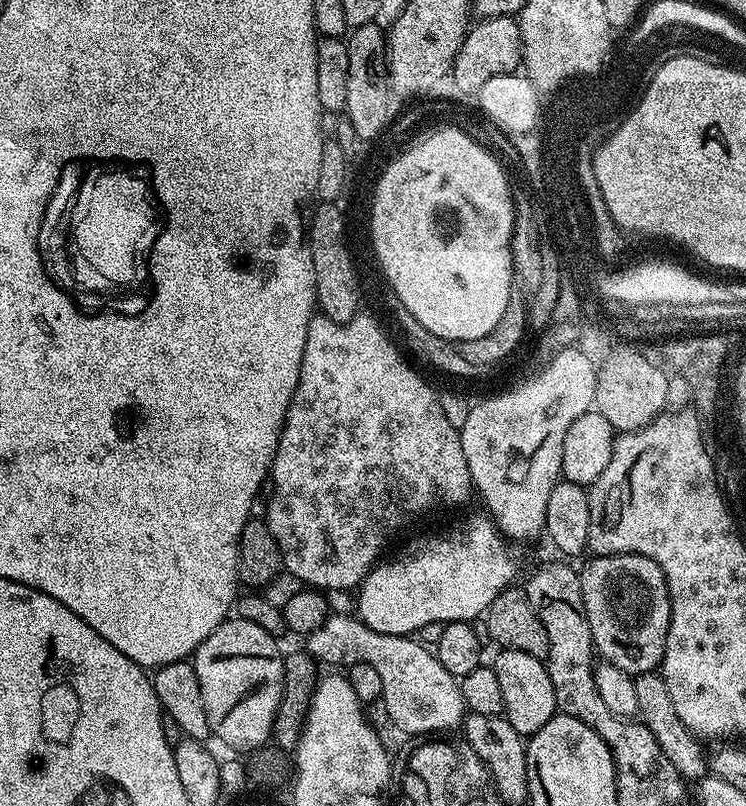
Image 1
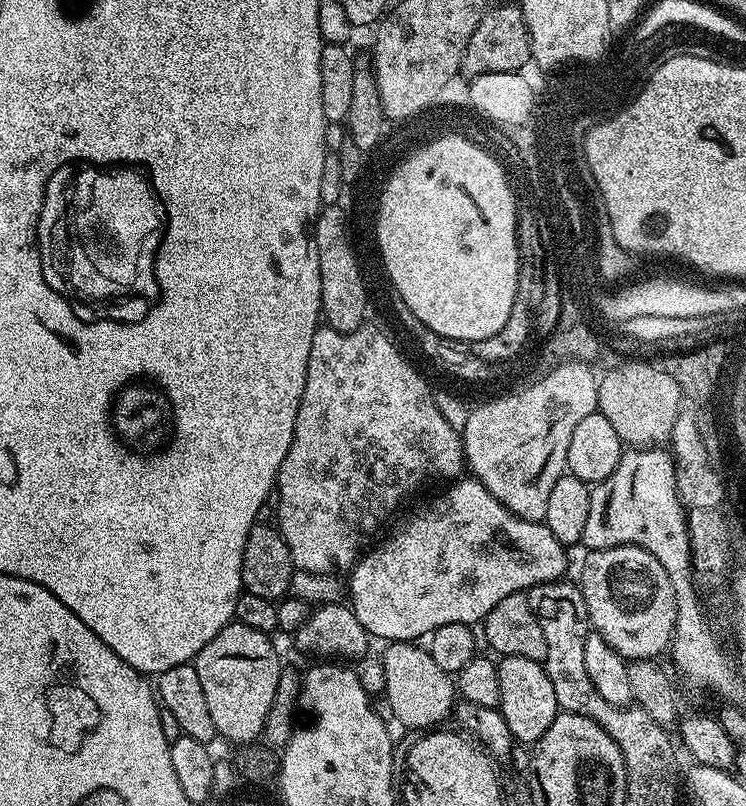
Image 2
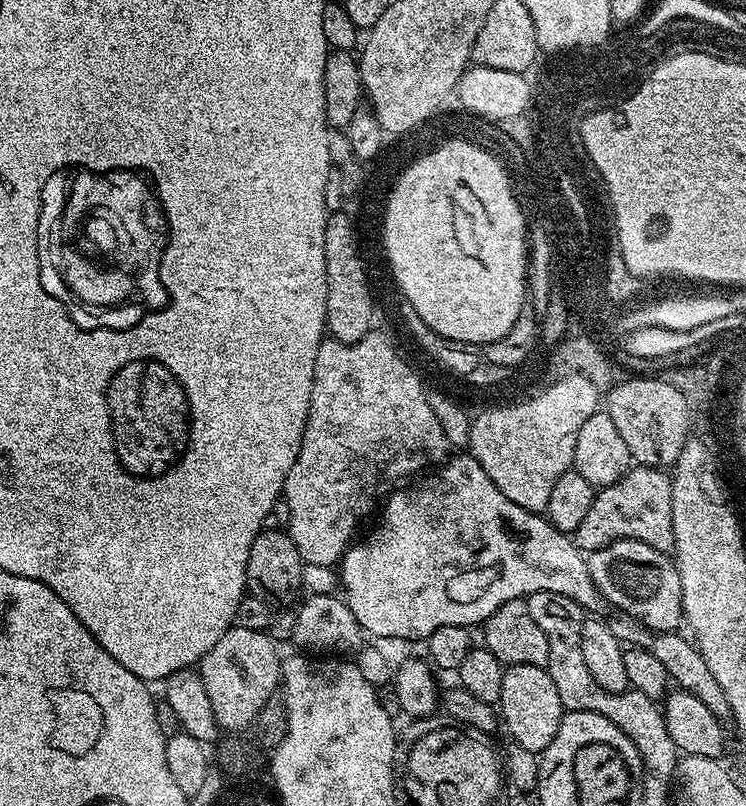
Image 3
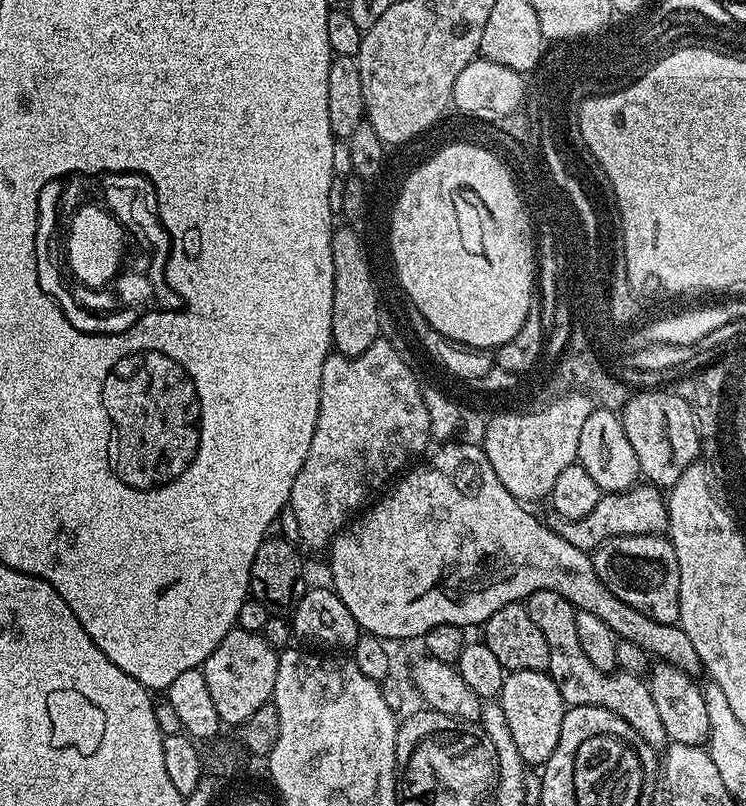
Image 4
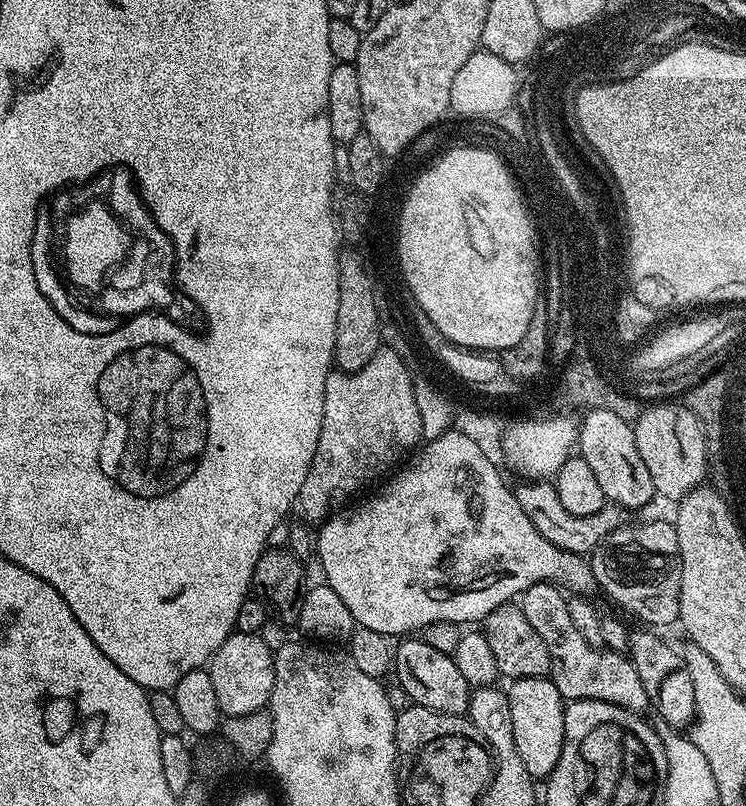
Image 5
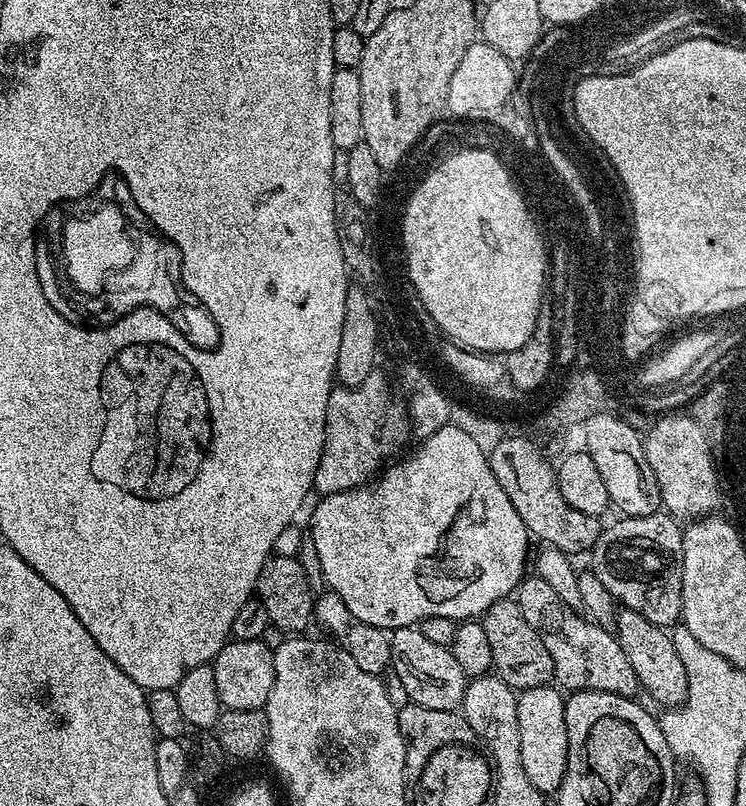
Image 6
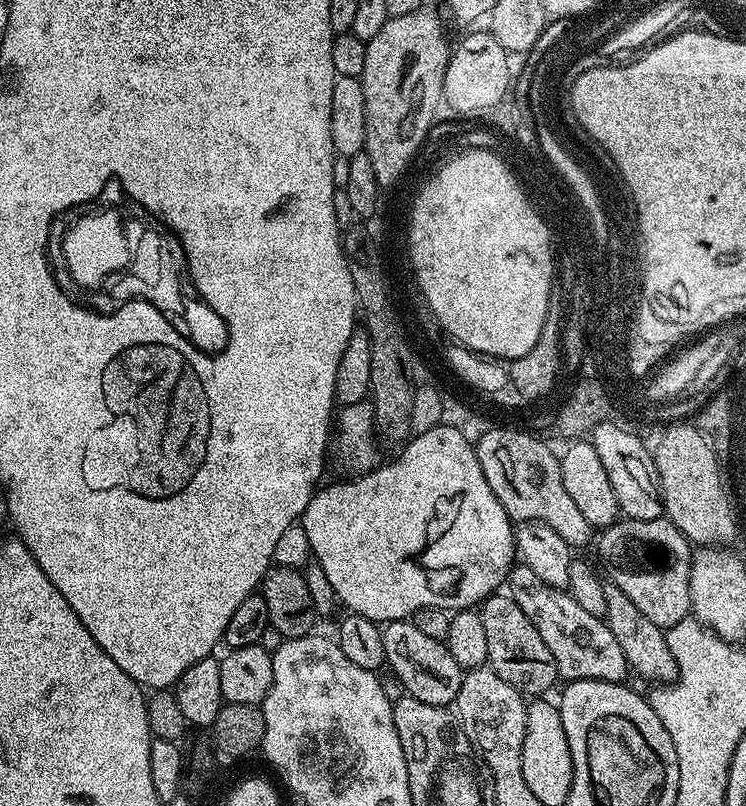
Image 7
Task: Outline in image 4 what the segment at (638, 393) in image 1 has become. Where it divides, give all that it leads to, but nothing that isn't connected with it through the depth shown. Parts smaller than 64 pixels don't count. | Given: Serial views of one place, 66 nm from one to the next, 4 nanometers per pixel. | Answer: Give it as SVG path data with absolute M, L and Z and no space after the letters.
M640 396L628 406L622 430L626 430L626 438L630 438L641 477L661 490L671 490L695 461L692 454L696 452L696 436L693 436L691 416L684 403L671 396Z

